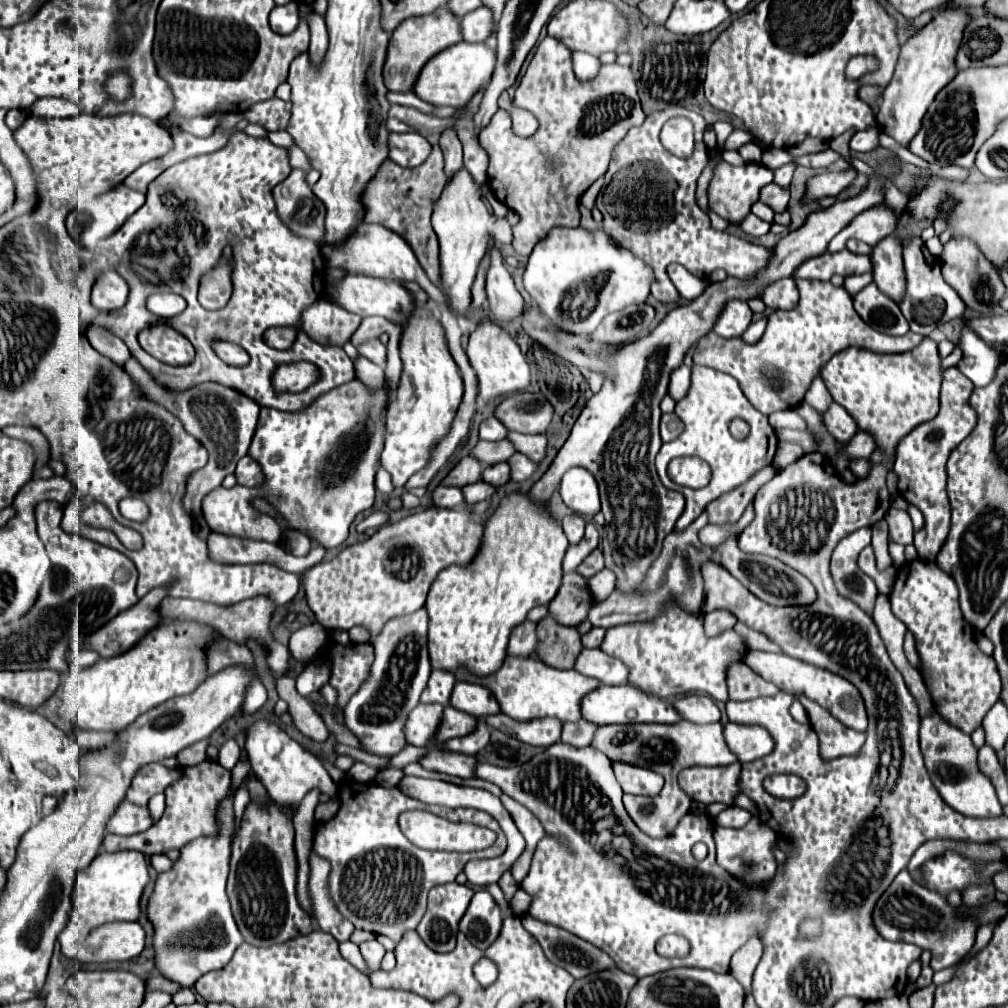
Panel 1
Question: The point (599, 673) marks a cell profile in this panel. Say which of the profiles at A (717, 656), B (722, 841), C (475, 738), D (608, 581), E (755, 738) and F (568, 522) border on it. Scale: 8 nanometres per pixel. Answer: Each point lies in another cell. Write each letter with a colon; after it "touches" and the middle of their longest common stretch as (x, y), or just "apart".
A: touches (618, 660)
B: apart
C: apart
D: apart
E: apart
F: apart

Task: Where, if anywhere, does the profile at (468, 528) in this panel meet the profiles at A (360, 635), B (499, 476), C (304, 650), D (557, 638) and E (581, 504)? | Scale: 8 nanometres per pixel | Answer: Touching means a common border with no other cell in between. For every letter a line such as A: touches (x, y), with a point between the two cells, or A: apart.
A: touches (363, 626)
B: apart
C: touches (322, 626)
D: apart
E: apart

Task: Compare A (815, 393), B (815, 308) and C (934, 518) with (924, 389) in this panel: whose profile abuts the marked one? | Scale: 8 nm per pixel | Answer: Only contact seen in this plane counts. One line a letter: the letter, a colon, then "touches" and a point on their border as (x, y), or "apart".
A: touches (827, 387)
B: touches (869, 350)
C: touches (927, 420)

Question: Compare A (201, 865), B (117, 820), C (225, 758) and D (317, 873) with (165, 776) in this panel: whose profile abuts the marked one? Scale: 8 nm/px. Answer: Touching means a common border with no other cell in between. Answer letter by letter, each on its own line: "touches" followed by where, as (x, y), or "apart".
A: apart
B: touches (134, 803)
C: apart
D: apart

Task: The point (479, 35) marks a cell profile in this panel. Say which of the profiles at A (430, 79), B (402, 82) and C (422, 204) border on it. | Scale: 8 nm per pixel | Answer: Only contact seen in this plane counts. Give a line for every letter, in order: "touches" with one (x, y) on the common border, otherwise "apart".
A: touches (472, 42)
B: touches (460, 30)
C: apart

